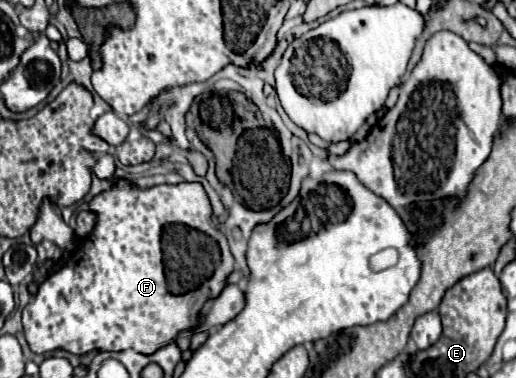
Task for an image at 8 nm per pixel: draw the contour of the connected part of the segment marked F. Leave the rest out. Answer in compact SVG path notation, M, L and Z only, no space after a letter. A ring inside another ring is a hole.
M120 178L110 190L94 196L88 210L96 214L94 230L80 242L82 248L78 244L68 262L40 284L36 296L22 312L30 350L44 354L62 348L82 356L92 350L110 352L132 348L142 354L152 354L176 340L178 332L196 326L202 304L222 292L226 286L224 276L234 266L227 238L220 232L218 218L212 214L204 186L200 182L180 182L138 188L130 180Z

